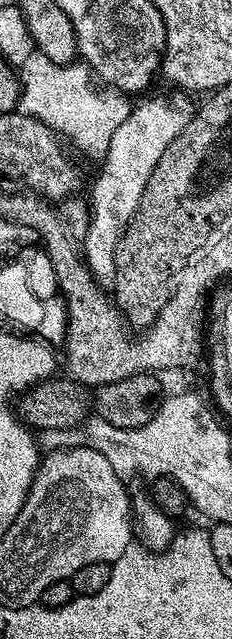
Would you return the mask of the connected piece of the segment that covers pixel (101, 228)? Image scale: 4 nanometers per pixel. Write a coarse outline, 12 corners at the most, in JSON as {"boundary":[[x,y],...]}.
{"boundary":[[159,99],[115,129],[83,258],[111,291],[115,249],[188,112]]}

